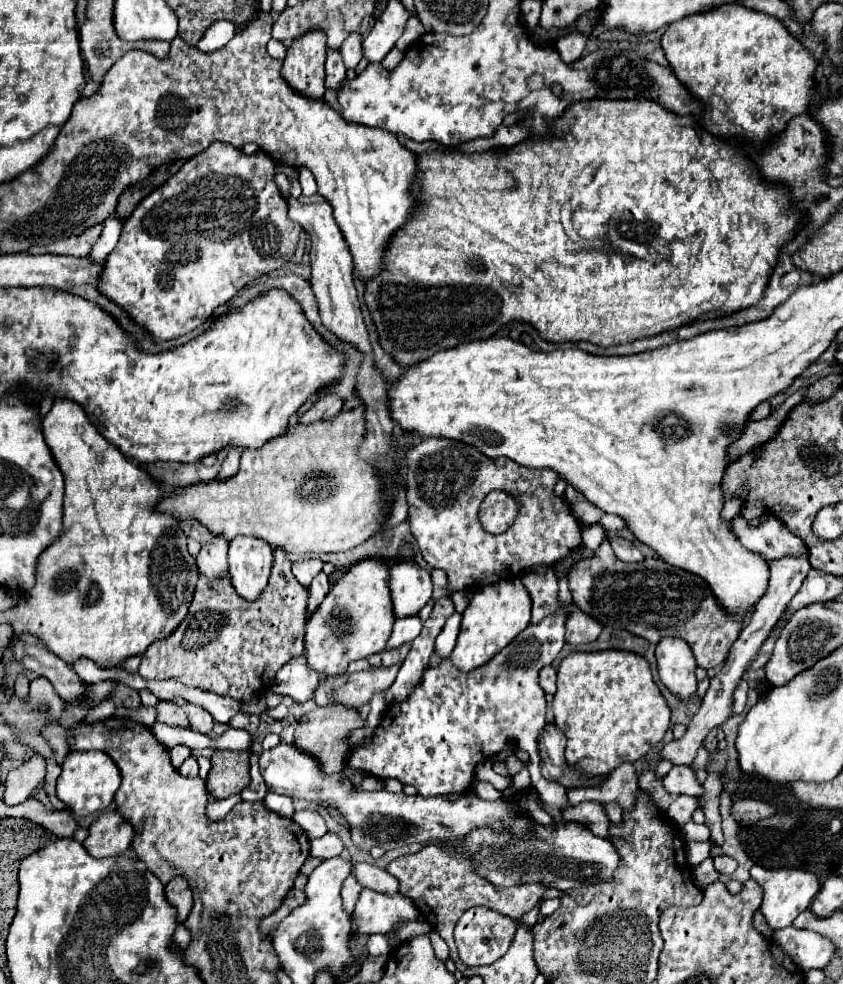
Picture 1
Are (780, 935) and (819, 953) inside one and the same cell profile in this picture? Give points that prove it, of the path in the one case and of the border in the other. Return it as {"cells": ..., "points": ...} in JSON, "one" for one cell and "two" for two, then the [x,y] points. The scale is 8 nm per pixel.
{"cells":"one","points":[[808,942]]}

